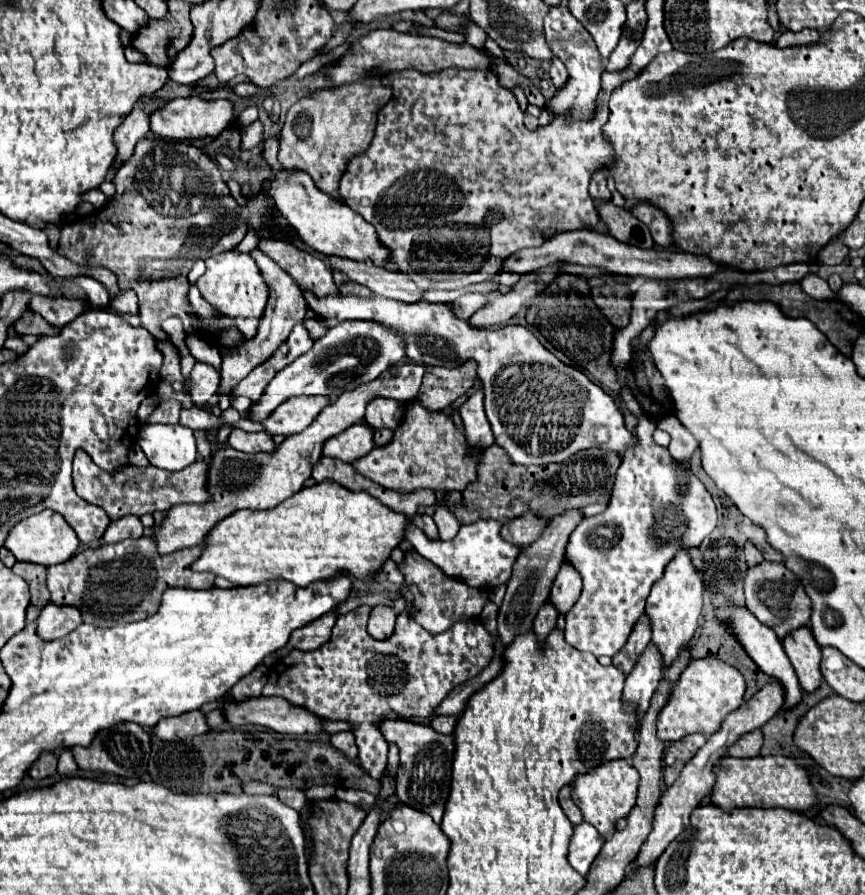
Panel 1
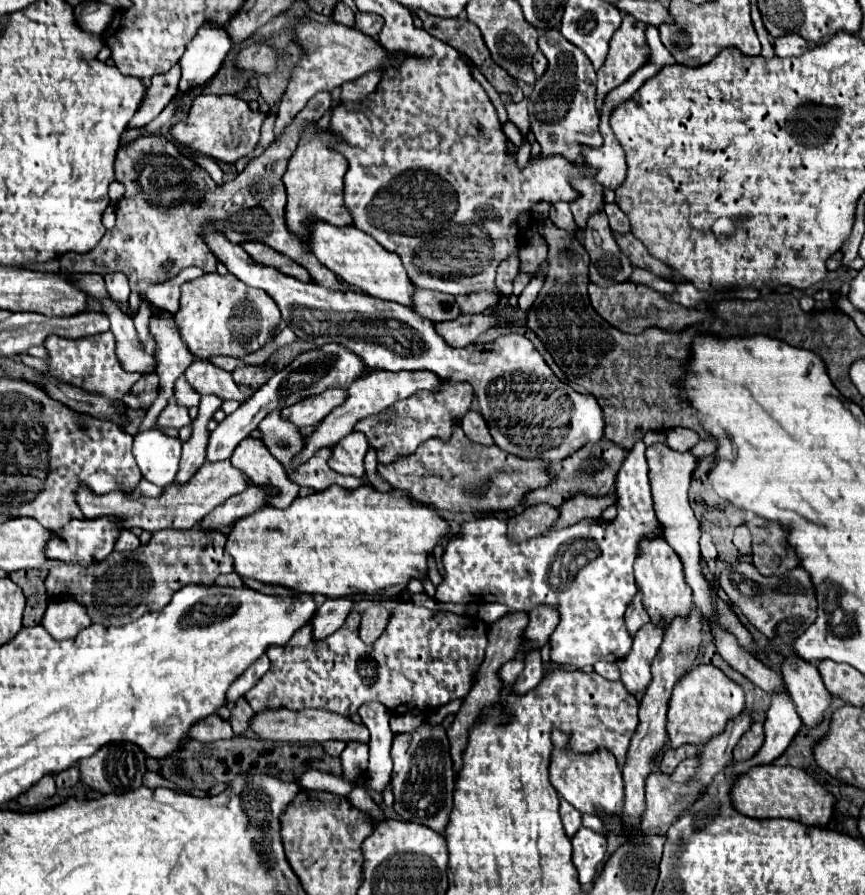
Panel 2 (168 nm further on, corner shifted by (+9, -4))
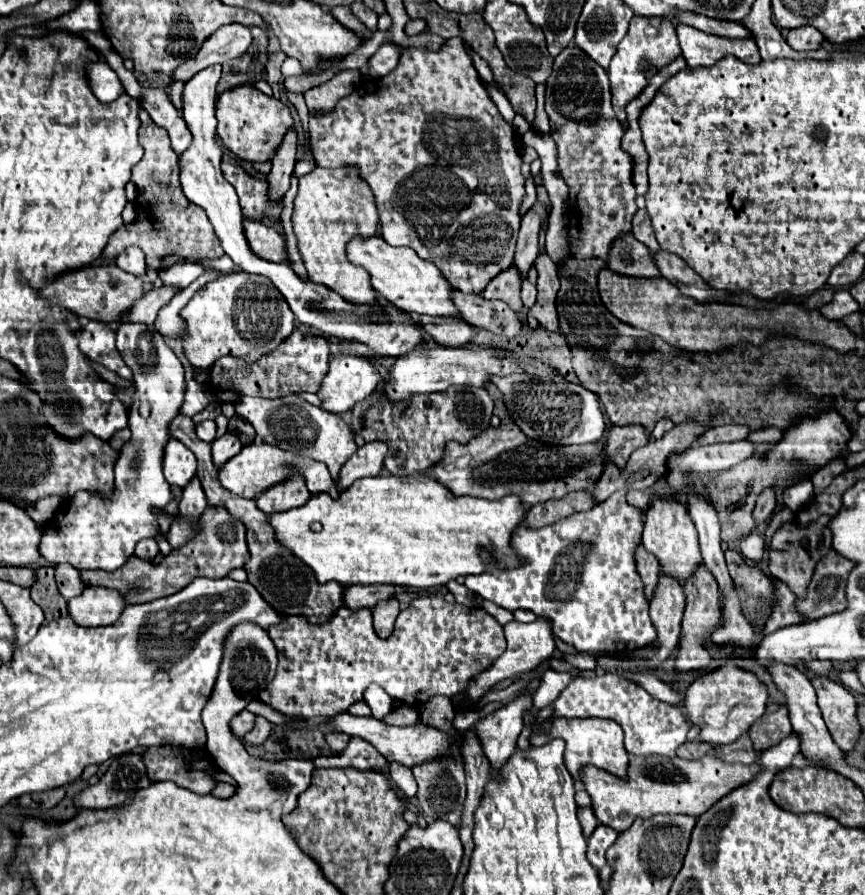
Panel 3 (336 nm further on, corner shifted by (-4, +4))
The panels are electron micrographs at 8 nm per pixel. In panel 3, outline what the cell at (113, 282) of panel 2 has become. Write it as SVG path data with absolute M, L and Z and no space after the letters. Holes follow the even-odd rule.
M131 245L123 253L119 253L117 265L127 273L135 273L137 277L145 277L145 253L135 245Z

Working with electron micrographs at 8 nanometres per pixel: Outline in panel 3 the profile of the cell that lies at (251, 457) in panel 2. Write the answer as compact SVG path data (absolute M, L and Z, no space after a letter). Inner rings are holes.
M293 475L285 483L275 485L273 489L267 489L267 493L261 493L257 497L257 507L265 515L289 511L293 507L303 507L309 501L311 493L303 485L303 479L299 475Z

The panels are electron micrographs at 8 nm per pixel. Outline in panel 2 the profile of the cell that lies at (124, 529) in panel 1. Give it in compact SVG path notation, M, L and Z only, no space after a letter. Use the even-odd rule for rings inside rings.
M120 529L120 535L116 539L116 545L114 545L114 551L122 553L122 551L132 551L140 545L140 539L130 531L130 529Z

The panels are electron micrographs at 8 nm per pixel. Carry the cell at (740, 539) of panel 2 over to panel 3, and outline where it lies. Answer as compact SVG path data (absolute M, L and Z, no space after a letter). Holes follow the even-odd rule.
M767 487L759 497L757 497L757 505L753 511L753 517L757 523L763 523L771 517L775 509L775 487Z

